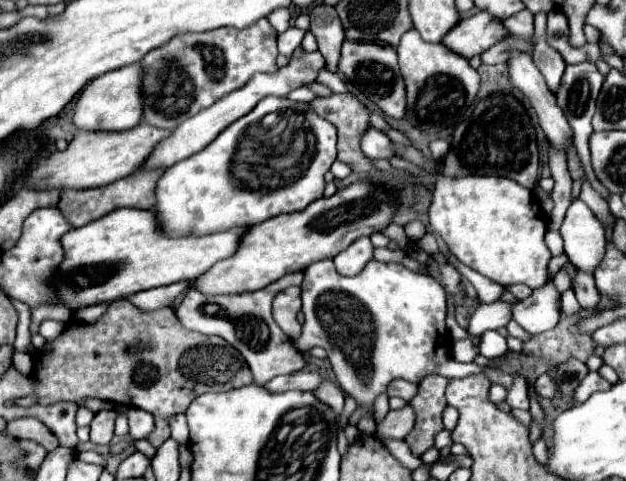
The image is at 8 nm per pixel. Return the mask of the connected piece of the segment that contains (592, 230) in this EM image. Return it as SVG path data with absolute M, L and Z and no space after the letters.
M580 199L572 201L560 227L560 235L570 263L592 273L604 255L606 231L586 203Z

